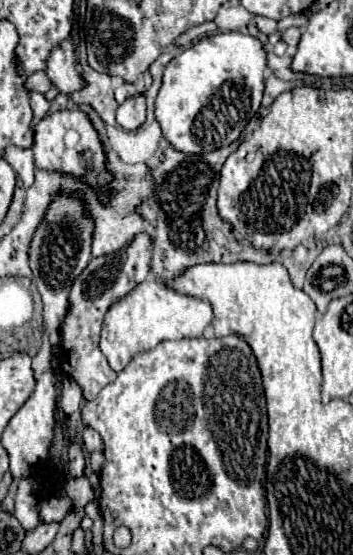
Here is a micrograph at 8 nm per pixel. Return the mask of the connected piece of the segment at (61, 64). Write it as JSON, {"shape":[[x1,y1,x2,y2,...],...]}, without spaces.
{"shape":[[69,40,51,52,47,62,47,76,65,94,73,94,85,86,85,80,79,72,79,56]]}

